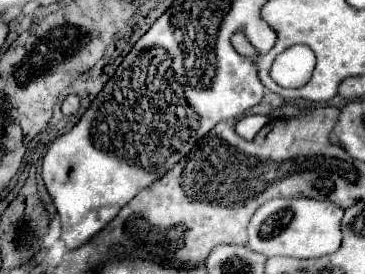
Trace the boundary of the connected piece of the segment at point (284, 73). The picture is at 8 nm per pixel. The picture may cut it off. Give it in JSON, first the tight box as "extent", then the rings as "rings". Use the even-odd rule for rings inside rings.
{"extent":[271,46,315,88],"rings":[[[291,46],[279,54],[271,66],[273,80],[283,88],[301,88],[311,80],[315,68],[313,50],[307,46]]]}

